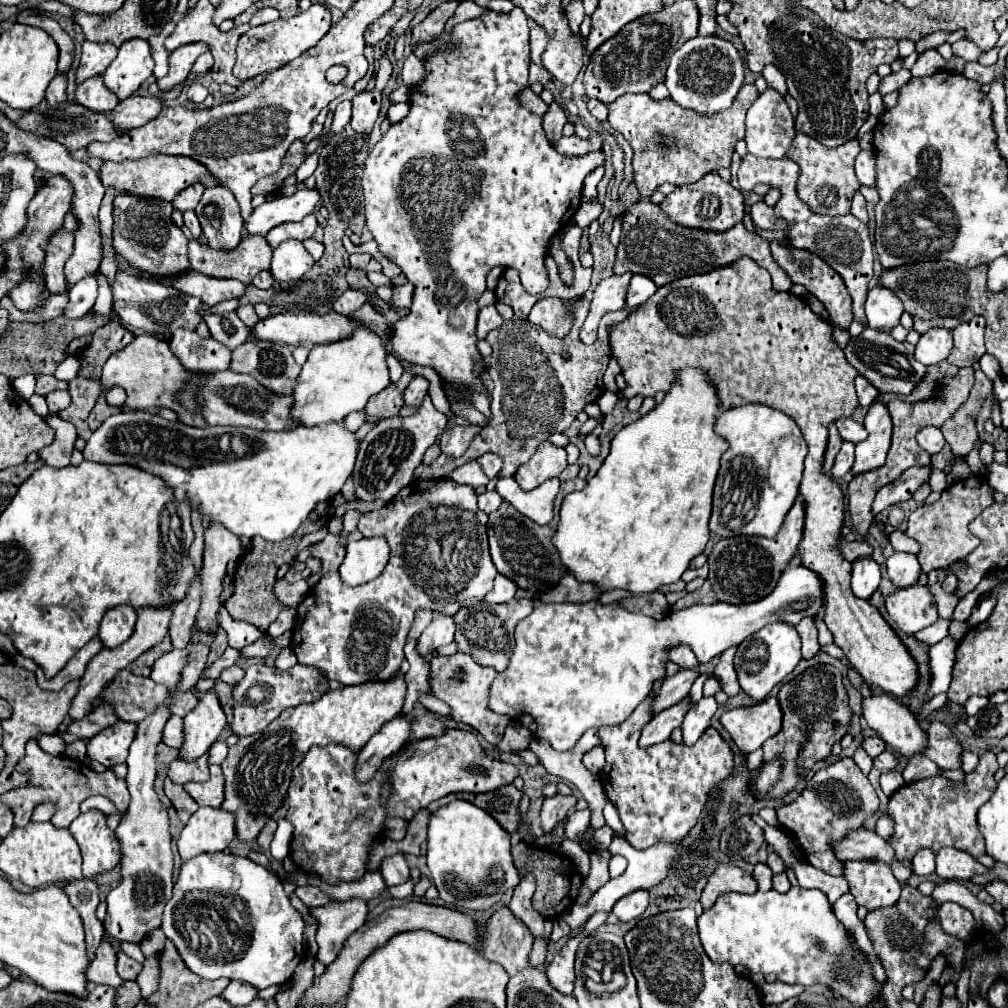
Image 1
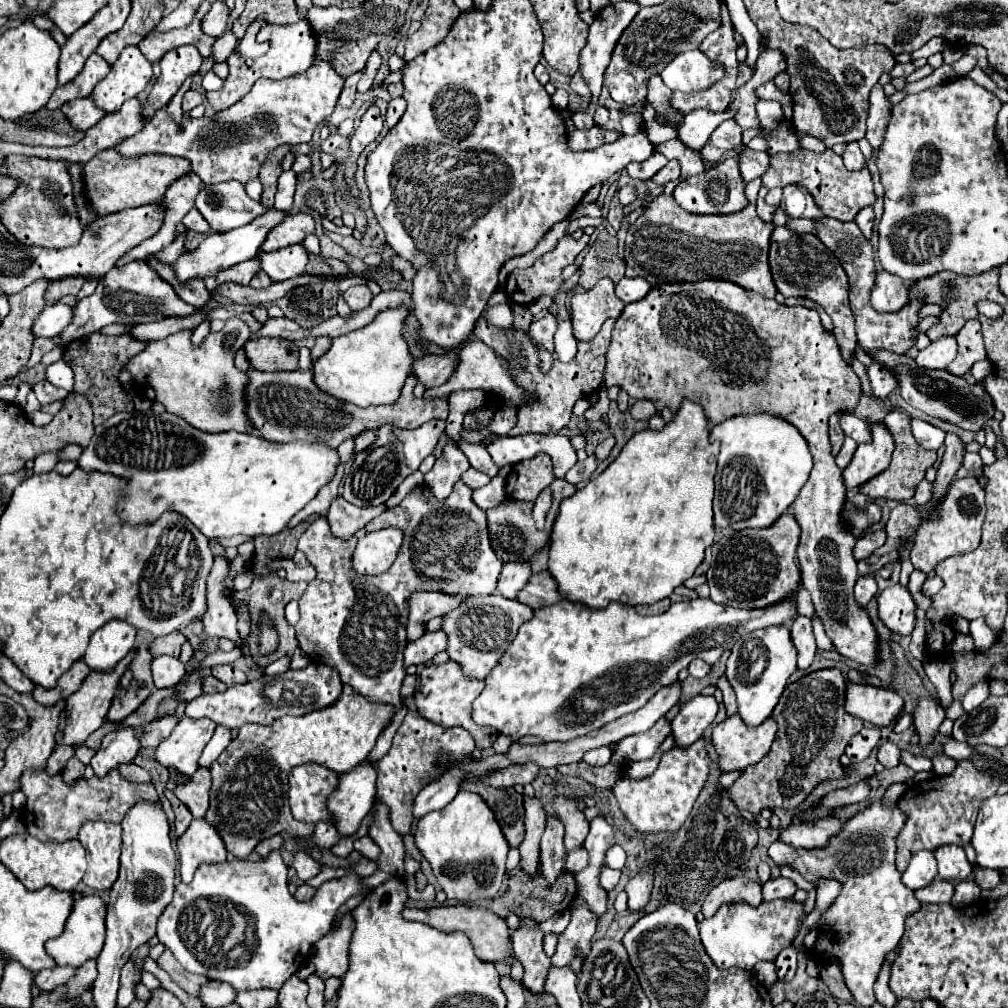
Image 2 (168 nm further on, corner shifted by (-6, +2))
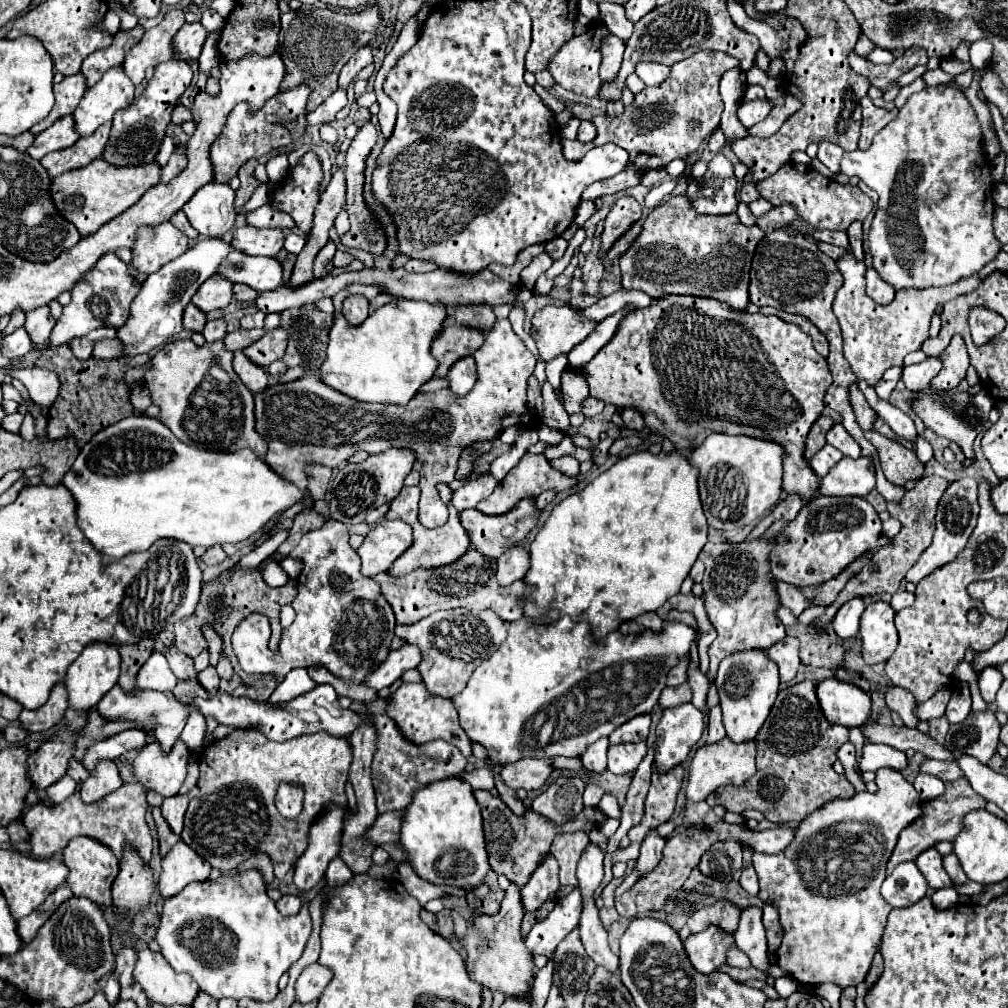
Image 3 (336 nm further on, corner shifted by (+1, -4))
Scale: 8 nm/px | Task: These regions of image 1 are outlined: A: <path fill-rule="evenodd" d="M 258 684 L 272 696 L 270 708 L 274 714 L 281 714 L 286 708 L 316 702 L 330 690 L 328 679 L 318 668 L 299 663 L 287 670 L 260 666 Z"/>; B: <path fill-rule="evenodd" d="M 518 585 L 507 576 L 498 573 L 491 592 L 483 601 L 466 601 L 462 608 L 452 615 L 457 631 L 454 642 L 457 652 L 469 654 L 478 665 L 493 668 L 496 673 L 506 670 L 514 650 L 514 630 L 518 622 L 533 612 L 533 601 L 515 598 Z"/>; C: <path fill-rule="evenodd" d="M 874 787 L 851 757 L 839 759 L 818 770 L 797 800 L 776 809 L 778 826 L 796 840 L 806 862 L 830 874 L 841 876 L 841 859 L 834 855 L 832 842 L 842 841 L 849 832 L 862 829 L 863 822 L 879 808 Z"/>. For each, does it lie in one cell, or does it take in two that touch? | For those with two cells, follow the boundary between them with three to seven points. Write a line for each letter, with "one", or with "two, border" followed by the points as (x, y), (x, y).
A: one
B: two, border (514, 598), (497, 604), (491, 604), (483, 600)
C: one

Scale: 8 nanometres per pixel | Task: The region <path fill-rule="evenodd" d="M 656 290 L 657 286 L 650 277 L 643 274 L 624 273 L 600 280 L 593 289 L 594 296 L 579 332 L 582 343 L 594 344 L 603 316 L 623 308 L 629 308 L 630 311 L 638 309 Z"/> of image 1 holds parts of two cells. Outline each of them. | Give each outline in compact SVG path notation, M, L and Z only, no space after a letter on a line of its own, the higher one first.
M624 273L606 277L598 282L593 289L594 296L590 300L585 322L579 332L582 343L594 344L602 317L614 310L625 308L628 283L631 279L631 273Z
M643 274L632 275L628 283L625 308L629 308L630 311L638 309L656 290L657 286L650 280L650 277Z

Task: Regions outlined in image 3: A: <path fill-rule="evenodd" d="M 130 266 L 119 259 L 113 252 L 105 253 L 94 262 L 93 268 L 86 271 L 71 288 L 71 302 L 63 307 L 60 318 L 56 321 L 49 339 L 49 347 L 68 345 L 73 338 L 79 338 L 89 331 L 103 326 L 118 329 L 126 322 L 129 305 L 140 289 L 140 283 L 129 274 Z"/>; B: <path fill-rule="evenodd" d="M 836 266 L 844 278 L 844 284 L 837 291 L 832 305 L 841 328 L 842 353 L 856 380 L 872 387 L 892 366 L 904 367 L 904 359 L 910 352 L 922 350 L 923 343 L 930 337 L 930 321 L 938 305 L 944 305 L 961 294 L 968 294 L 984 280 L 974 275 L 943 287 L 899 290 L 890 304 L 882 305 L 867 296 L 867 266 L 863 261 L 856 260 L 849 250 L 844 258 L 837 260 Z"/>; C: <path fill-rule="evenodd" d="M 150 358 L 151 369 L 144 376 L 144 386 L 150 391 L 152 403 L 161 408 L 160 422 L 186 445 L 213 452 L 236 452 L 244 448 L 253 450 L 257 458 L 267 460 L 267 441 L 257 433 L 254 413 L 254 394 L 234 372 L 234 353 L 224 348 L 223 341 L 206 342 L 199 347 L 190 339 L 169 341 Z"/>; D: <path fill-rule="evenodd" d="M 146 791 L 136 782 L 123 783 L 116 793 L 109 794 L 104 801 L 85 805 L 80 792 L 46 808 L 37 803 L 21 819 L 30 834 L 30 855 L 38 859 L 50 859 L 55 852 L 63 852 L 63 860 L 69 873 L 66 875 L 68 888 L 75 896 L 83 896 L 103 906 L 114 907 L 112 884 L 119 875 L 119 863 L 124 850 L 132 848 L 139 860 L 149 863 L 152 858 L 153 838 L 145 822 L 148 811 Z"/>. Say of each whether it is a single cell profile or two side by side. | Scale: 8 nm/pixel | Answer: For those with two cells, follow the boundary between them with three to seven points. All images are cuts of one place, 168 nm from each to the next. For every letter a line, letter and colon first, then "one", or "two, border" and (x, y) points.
A: one
B: one
C: one
D: two, border (62, 851), (64, 846), (74, 836), (85, 835), (103, 844), (119, 861)

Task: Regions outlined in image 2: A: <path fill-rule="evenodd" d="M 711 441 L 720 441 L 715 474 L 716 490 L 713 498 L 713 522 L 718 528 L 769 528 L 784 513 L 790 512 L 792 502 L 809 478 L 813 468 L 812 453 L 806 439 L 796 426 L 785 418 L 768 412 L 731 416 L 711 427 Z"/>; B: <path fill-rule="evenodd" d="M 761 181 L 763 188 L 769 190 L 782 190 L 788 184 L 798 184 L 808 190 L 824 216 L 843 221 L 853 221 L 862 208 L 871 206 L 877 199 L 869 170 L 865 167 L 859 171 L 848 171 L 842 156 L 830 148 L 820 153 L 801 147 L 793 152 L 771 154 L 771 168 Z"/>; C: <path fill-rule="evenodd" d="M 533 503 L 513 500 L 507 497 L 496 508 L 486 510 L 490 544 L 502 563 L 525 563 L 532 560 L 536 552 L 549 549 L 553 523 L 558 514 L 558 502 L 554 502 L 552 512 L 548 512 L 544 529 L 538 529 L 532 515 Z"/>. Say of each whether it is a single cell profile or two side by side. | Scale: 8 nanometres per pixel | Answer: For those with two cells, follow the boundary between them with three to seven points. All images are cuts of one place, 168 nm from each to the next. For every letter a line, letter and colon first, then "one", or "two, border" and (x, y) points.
A: one
B: one
C: one

